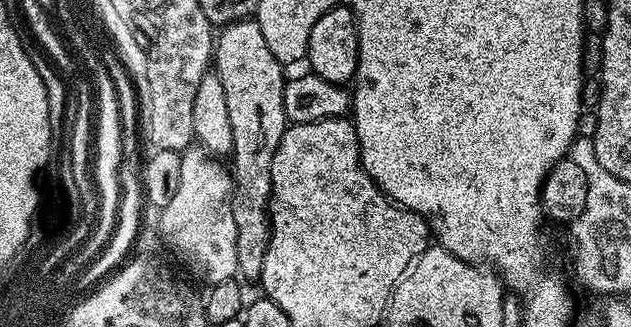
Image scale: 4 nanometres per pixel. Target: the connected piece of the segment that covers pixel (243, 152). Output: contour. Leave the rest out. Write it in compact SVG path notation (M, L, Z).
M242 19L239 23L227 23L217 32L212 56L212 67L224 85L224 98L228 104L228 121L232 125L232 145L234 146L234 150L232 152L232 158L229 160L231 163L228 163L228 170L231 179L234 180L234 188L232 189L232 217L236 221L236 265L238 266L238 275L243 280L254 279L254 281L258 281L261 280L262 270L264 269L264 253L268 253L268 245L270 244L269 210L270 194L272 193L272 157L276 157L276 149L280 145L280 137L284 137L288 126L288 120L284 113L284 85L286 84L287 76L285 74L282 75L284 65L280 61L276 61L276 57L272 57L272 49L268 49L267 43L264 42L264 33L260 33L257 22L250 19Z

